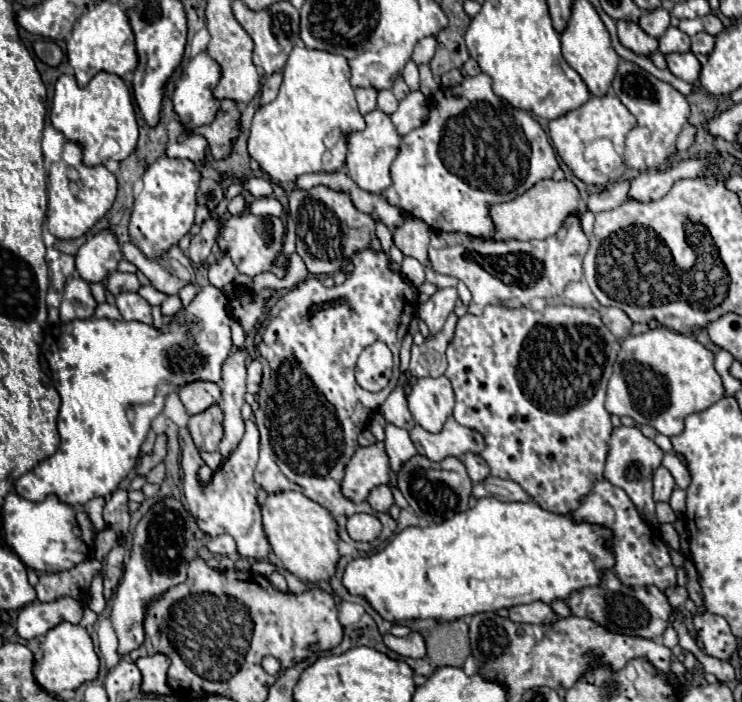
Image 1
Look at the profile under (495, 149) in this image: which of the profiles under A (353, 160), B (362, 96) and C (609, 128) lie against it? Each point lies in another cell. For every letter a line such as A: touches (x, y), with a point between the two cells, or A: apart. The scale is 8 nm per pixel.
A: touches (391, 165)
B: apart
C: touches (553, 145)

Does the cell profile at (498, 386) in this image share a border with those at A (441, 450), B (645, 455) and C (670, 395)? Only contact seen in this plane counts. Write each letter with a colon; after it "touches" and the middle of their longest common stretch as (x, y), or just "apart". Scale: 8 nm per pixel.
A: touches (473, 430)
B: touches (607, 453)
C: touches (614, 362)

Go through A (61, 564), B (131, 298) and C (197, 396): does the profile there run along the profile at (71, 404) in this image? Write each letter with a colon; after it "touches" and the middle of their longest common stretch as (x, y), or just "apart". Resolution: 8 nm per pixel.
A: touches (45, 497)
B: touches (137, 320)
C: touches (195, 382)

